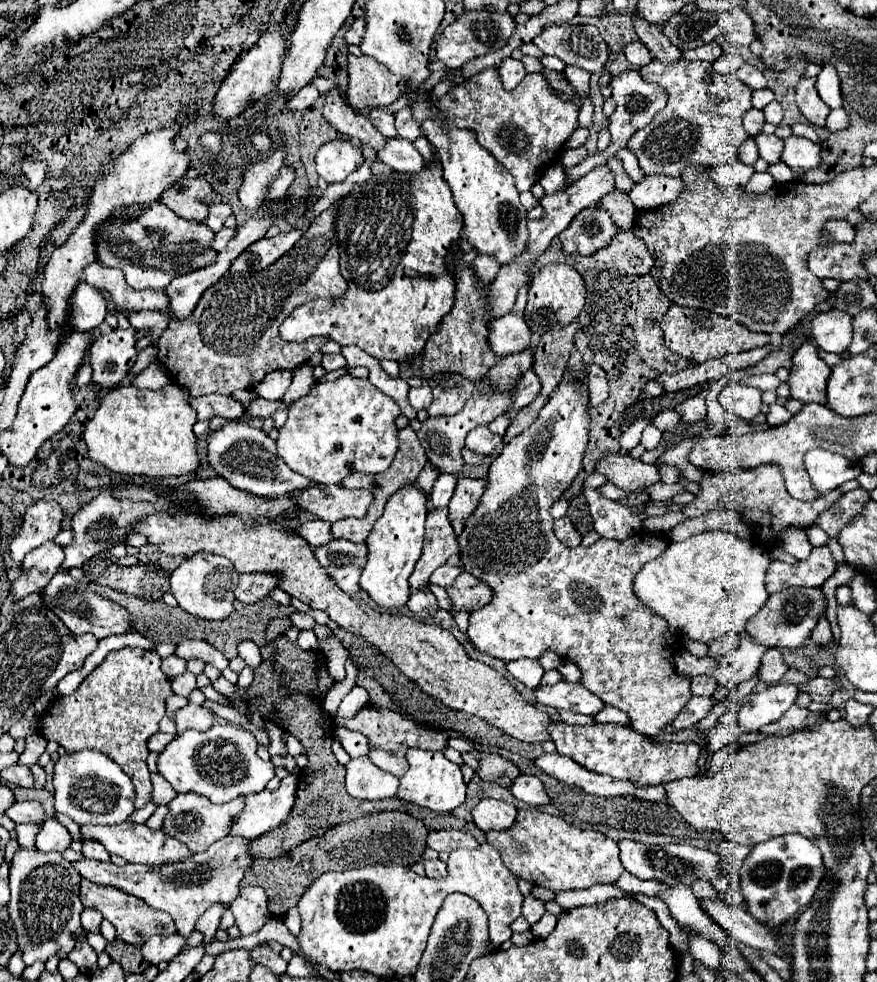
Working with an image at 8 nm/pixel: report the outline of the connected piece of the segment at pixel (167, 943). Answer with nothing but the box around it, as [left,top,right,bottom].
[142,934,186,964]

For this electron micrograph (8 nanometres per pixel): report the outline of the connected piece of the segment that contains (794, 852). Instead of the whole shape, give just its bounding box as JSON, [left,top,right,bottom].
[740,834,826,936]

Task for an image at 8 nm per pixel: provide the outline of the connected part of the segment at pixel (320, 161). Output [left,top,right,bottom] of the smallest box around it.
[316,140,364,184]

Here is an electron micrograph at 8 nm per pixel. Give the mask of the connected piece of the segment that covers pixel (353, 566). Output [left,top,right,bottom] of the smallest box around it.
[314,540,366,596]

